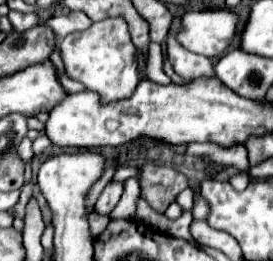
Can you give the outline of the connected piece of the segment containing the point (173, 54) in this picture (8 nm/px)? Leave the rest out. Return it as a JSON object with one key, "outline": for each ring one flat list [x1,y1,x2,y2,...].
{"outline":[[179,17,173,19,171,31,169,31,169,39,167,39,167,57,169,63,173,65,173,71,183,77,185,81,195,81,199,77,215,77,215,69,213,69,213,61,209,57,203,55,195,55,187,49,183,49,177,41,175,35,179,31]]}

